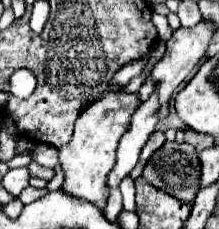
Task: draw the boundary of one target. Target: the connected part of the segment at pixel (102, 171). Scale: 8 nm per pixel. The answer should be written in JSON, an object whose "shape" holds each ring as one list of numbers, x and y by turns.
{"shape":[[125,88,109,90,105,92,99,100,95,100,87,110,83,110,75,122,75,132,73,138,67,146,59,150,59,164,65,172,65,182,63,188,77,196,85,198,93,204,97,204,101,210,107,204,107,190,105,190,105,178,109,170,113,168,115,162,115,150,121,134,129,130,129,122,137,106,141,104,139,94,129,94]]}

